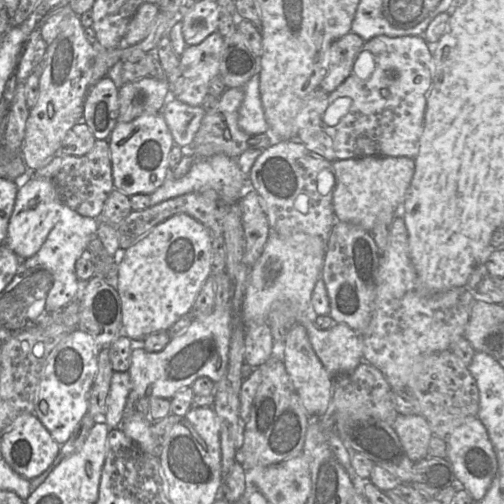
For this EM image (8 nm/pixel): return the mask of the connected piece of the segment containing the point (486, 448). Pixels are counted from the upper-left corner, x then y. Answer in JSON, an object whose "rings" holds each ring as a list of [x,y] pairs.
{"rings":[[[478,417],[455,428],[446,437],[447,459],[450,461],[454,475],[476,501],[486,495],[497,473],[498,464],[494,448],[489,439],[487,430]]]}

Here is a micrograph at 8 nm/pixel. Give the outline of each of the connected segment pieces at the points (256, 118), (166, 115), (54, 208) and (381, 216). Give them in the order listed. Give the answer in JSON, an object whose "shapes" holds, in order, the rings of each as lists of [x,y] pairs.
{"shapes":[[[[256,73],[244,87],[244,98],[238,111],[238,126],[248,135],[269,130],[260,97],[260,74]]],[[[170,97],[161,114],[170,130],[175,145],[189,148],[198,132],[205,111],[202,106],[189,106]]],[[[32,177],[18,188],[14,209],[8,224],[5,244],[22,260],[36,254],[59,219],[64,204],[55,184],[44,177]]],[[[359,157],[332,162],[335,188],[332,205],[337,221],[351,223],[371,232],[376,223],[390,225],[399,214],[410,186],[415,164],[409,157]]]]}

